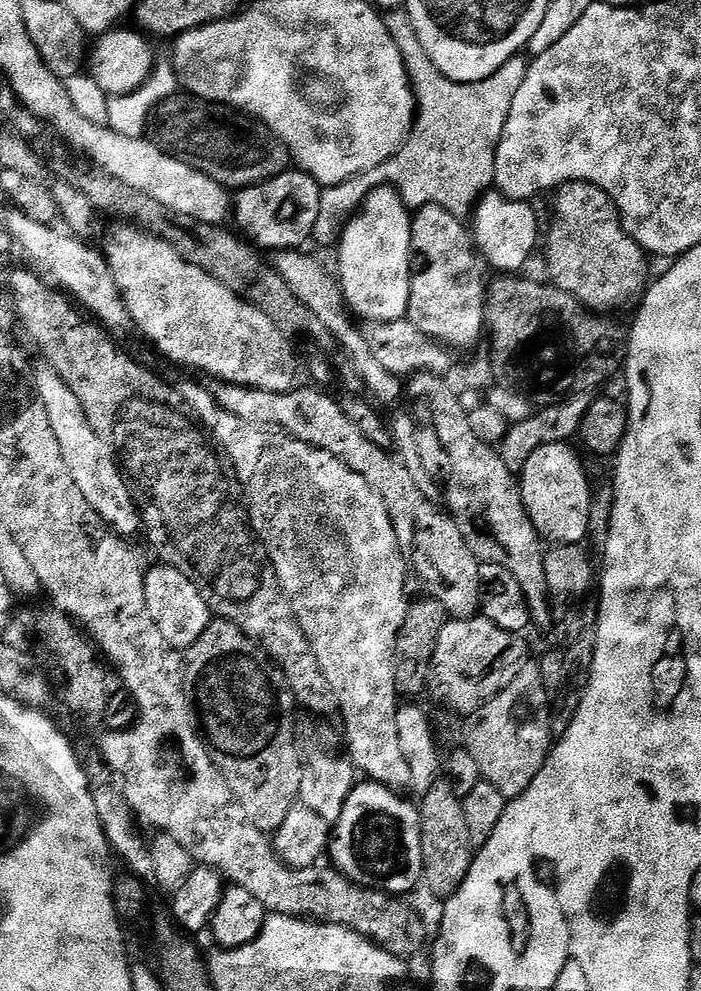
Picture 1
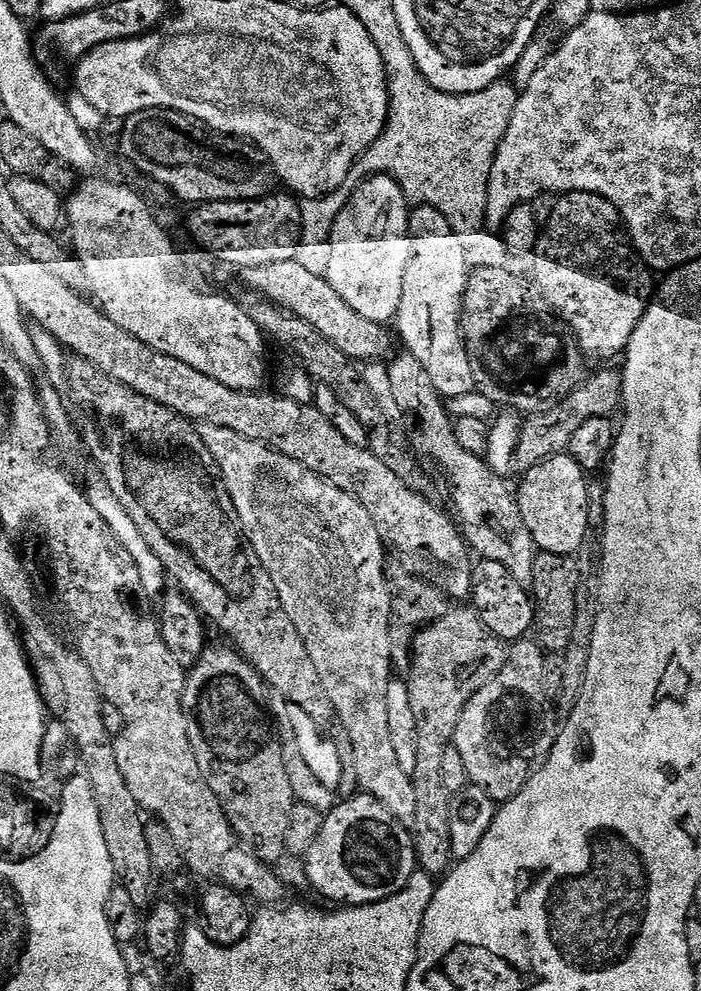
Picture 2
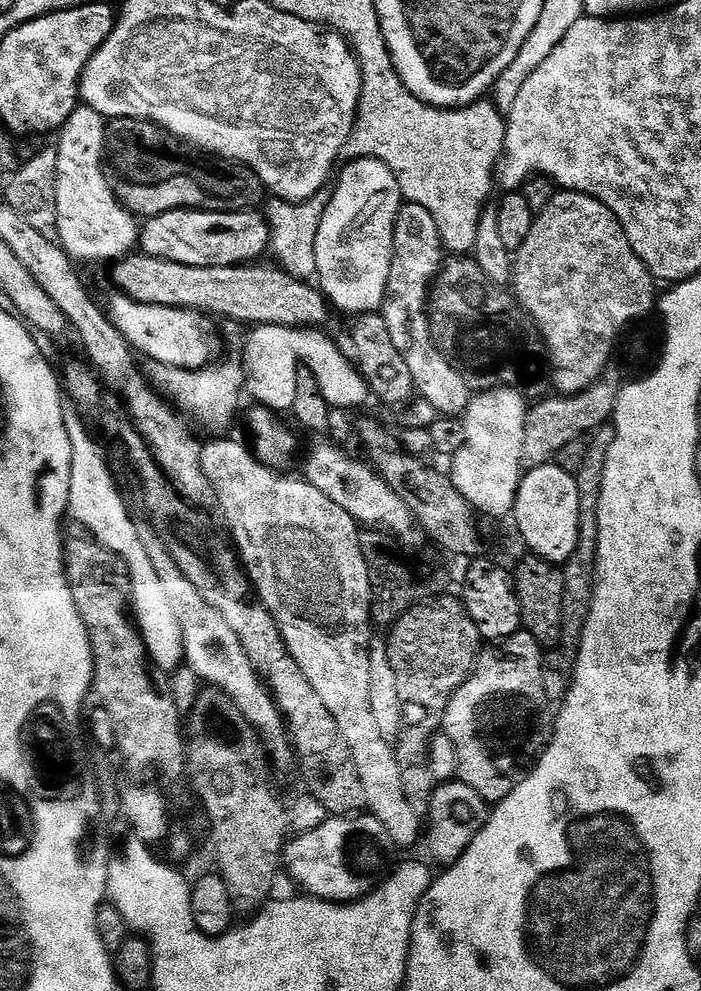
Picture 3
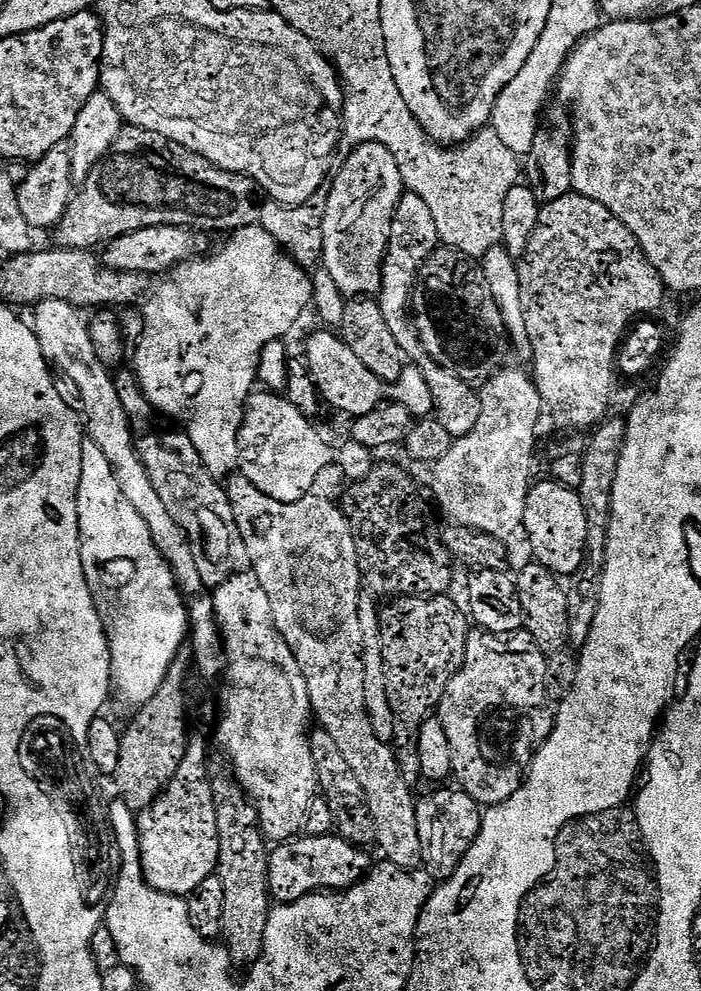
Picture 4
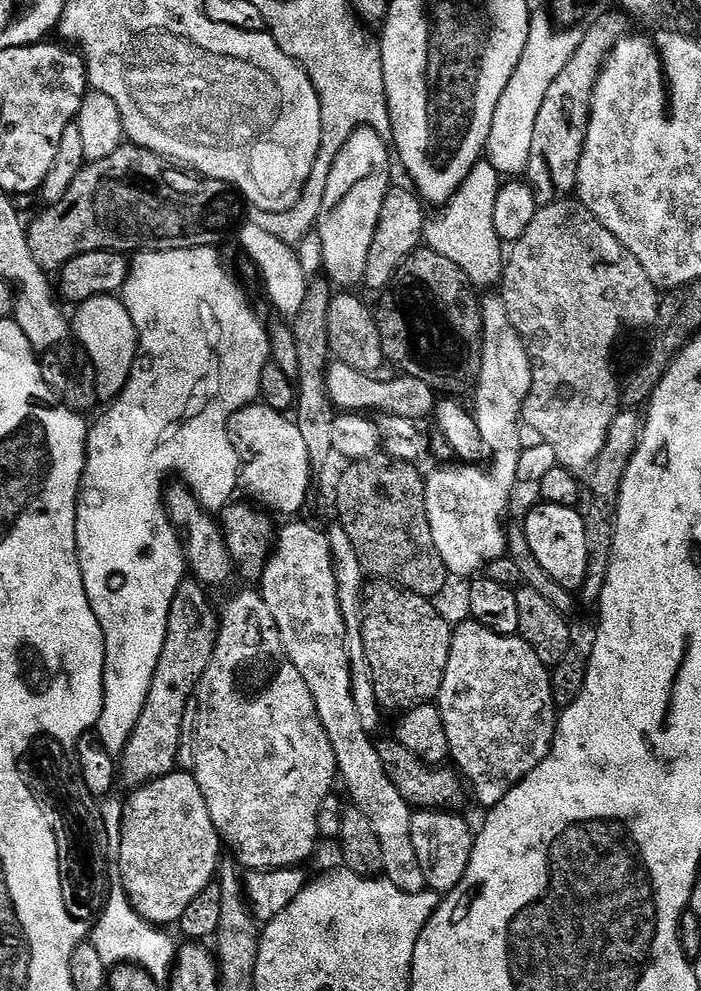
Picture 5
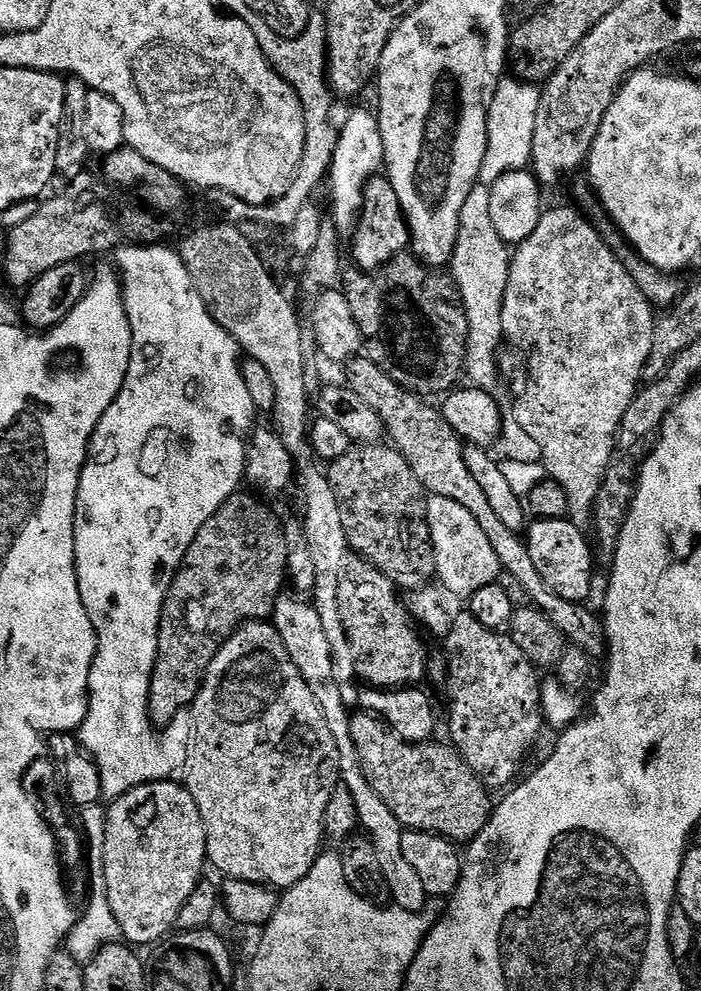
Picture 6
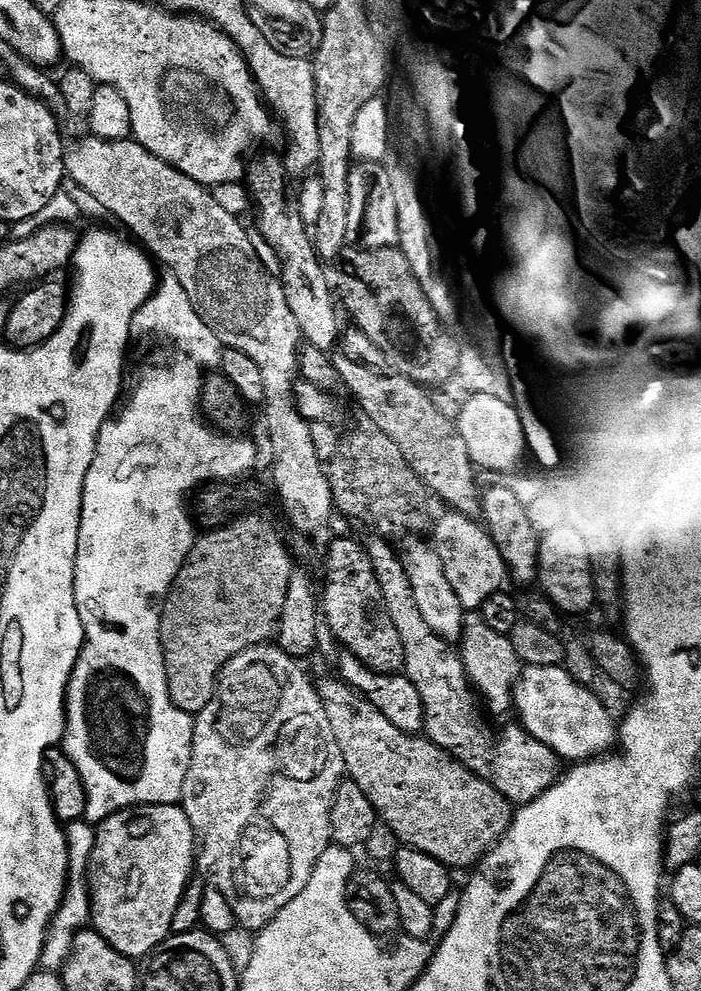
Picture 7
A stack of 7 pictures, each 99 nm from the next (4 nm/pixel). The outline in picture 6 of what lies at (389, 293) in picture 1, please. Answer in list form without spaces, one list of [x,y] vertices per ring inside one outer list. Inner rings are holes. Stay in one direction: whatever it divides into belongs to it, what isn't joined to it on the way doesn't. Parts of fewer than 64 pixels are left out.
[[[356,112],[344,121],[342,135],[336,147],[336,159],[330,173],[332,188],[331,219],[344,234],[351,233],[358,223],[358,213],[364,206],[364,185],[384,168],[384,147],[380,121],[368,112]]]

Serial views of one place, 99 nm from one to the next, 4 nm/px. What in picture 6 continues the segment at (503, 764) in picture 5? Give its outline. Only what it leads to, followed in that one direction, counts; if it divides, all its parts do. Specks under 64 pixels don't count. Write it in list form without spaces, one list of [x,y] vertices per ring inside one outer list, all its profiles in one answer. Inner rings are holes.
[[[468,610],[454,622],[446,645],[451,743],[485,788],[507,789],[517,783],[524,759],[531,754],[540,731],[546,728],[540,704],[542,680],[536,677],[538,669],[522,650],[518,650],[511,635],[487,629]]]

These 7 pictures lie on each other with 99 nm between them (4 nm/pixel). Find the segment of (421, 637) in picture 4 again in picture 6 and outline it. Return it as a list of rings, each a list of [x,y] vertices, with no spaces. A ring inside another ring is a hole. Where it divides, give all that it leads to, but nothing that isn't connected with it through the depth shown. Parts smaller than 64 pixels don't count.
[[[363,558],[349,559],[338,586],[338,606],[342,606],[342,622],[350,650],[354,650],[356,675],[373,688],[416,686],[426,676],[430,653],[416,633],[418,624],[409,605],[404,605],[399,595],[392,580],[373,564]]]

